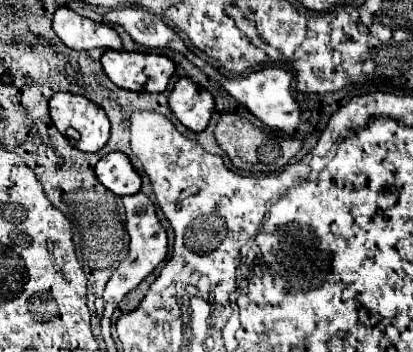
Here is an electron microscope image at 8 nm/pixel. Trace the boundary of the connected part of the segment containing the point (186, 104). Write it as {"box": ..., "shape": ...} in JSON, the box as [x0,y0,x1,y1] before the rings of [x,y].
{"box":[170,77,214,131],"shape":[[[180,77],[170,95],[170,109],[192,131],[204,131],[212,113],[214,97],[210,91],[198,87],[190,77]]]}

